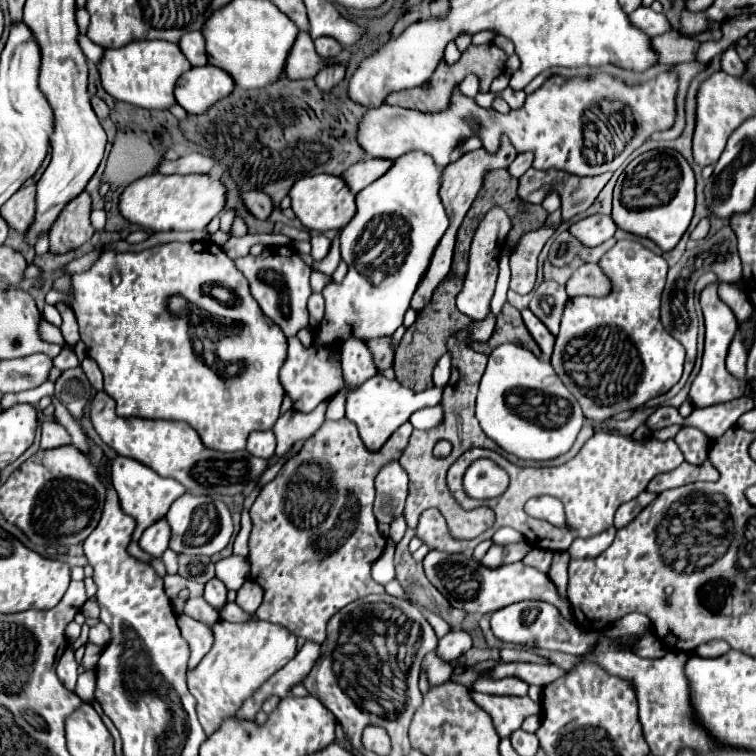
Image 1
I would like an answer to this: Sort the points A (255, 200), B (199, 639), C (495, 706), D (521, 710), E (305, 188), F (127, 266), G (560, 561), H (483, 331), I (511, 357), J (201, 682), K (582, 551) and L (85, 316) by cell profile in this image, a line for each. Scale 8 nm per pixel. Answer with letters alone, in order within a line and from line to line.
A
B
C D
E
F L
G
H
I
J
K

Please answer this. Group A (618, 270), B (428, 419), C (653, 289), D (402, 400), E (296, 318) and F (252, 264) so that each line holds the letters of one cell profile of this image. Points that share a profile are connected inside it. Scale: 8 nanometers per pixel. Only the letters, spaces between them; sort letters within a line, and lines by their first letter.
A C
B
D
E F

